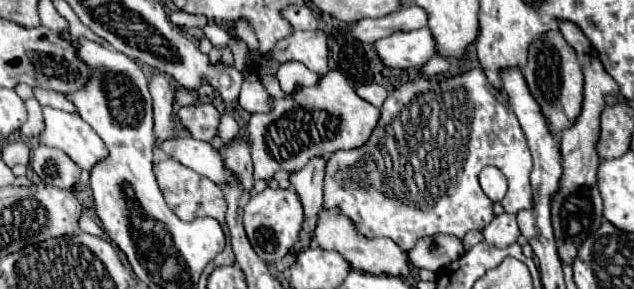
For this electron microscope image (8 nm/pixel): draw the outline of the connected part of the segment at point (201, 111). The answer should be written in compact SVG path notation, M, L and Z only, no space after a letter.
M187 105L179 107L177 119L187 129L191 137L197 140L210 142L217 135L221 113L215 105Z

